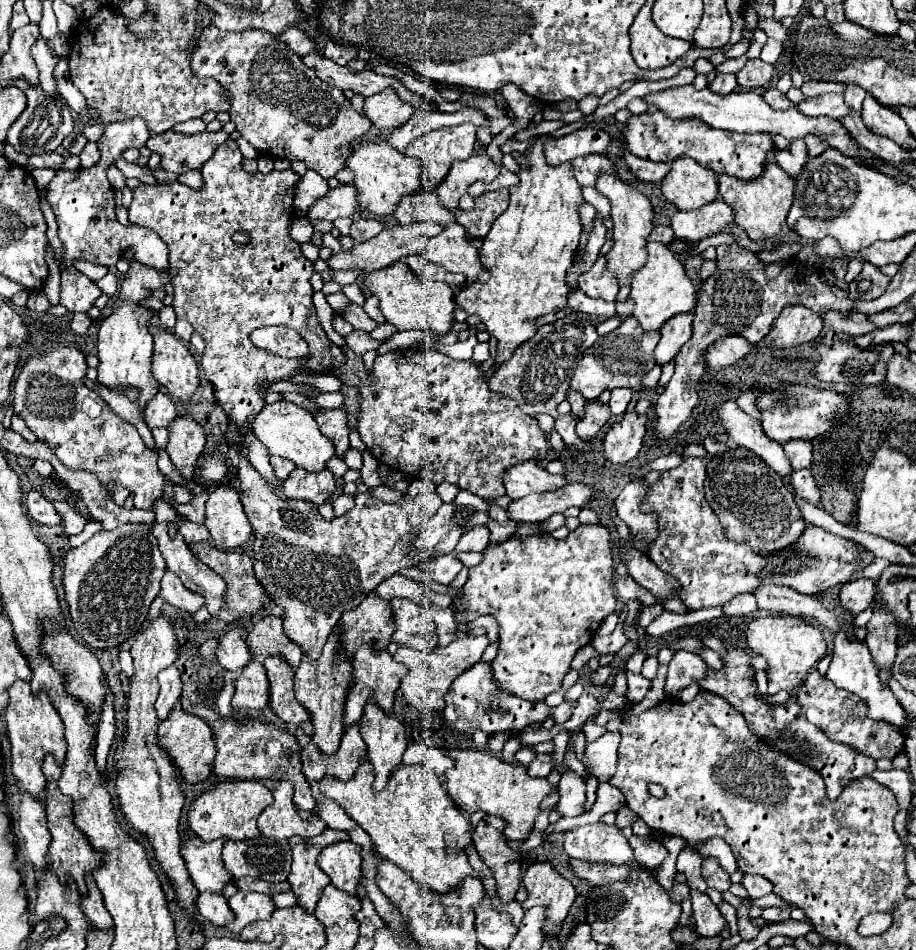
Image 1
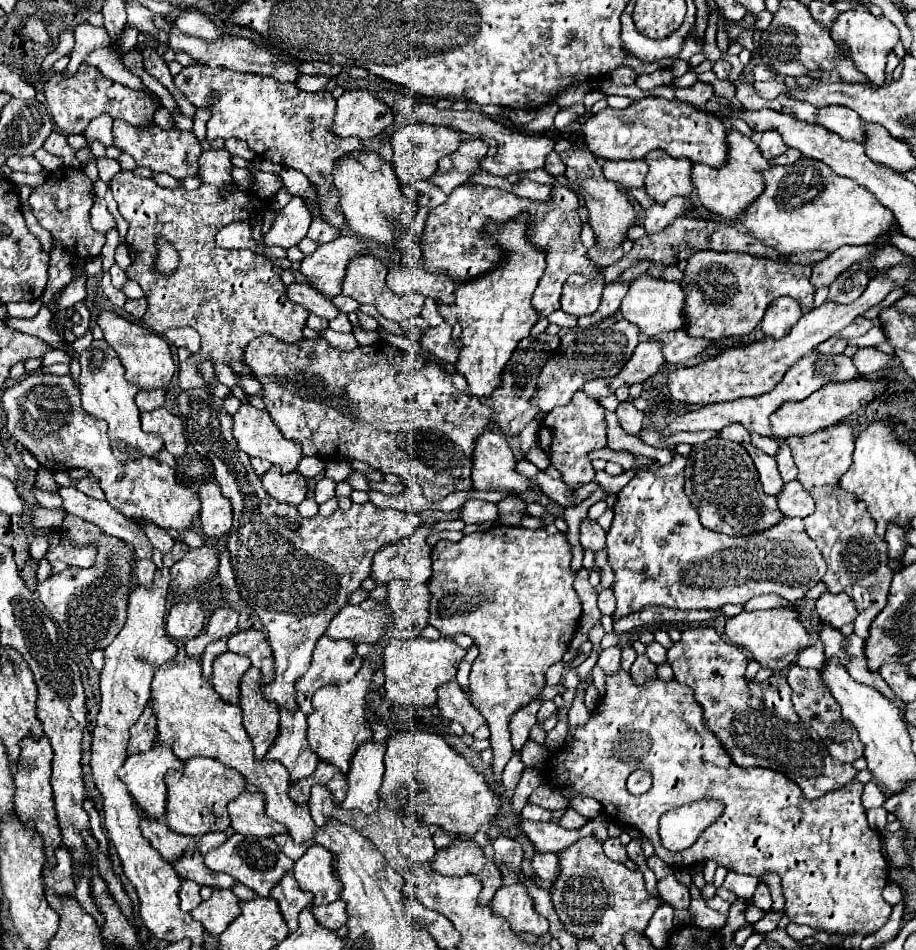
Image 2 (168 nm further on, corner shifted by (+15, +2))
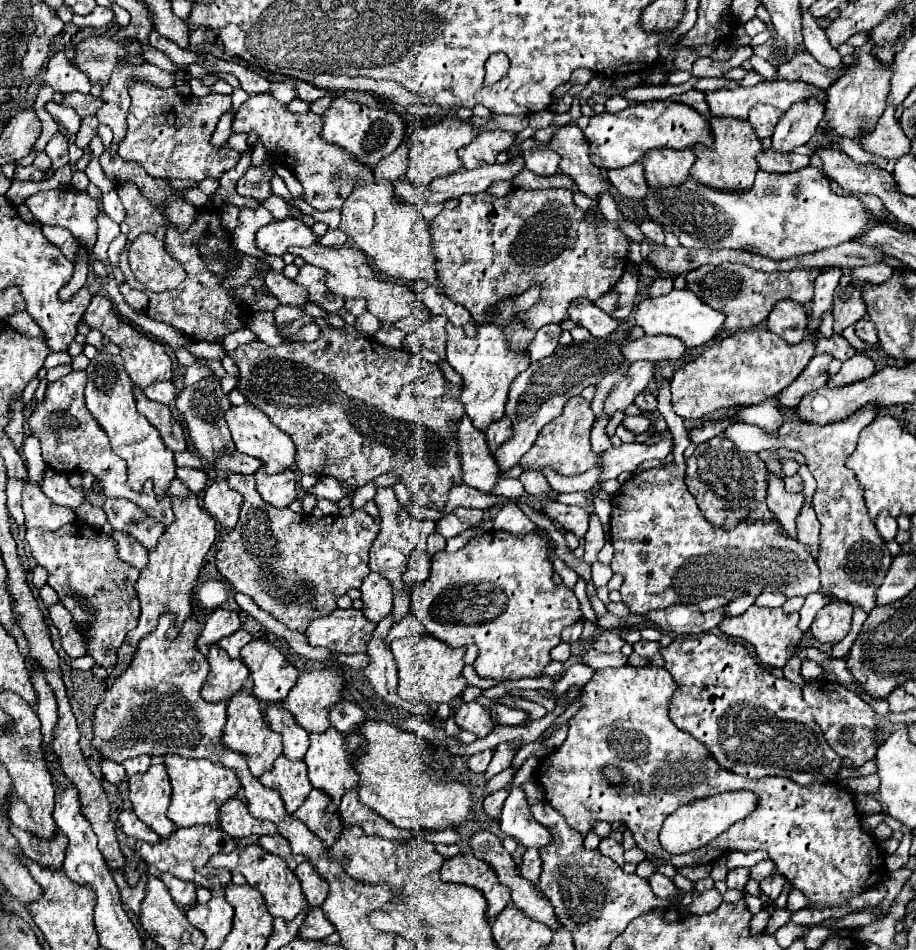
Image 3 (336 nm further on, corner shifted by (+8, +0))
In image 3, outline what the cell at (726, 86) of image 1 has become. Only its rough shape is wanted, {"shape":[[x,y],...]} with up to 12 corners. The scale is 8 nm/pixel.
{"shape":[[688,90],[672,96],[674,102],[692,106],[704,118],[710,118],[706,94]]}

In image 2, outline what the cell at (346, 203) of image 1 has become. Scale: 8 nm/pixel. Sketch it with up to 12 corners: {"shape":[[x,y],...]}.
{"shape":[[293,196],[275,212],[267,248],[289,250],[307,236],[309,210]]}

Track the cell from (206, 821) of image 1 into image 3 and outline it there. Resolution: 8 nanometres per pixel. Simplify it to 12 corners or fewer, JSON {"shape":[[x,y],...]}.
{"shape":[[176,754],[164,758],[176,828],[220,826],[234,770]]}

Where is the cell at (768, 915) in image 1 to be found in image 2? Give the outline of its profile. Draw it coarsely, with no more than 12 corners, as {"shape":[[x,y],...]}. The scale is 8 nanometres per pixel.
{"shape":[[765,884],[757,886],[753,902],[763,910],[771,908],[771,894]]}

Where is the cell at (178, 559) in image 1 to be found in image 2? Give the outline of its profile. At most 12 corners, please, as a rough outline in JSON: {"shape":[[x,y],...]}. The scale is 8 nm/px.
{"shape":[[61,486],[63,510],[151,558],[153,546],[131,518],[105,500]]}

